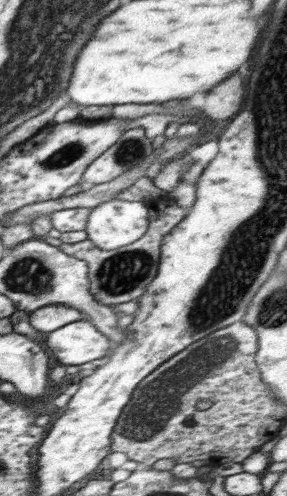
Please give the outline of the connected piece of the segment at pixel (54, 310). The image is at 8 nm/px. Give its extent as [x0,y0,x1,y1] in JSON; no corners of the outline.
[29,304,85,332]

